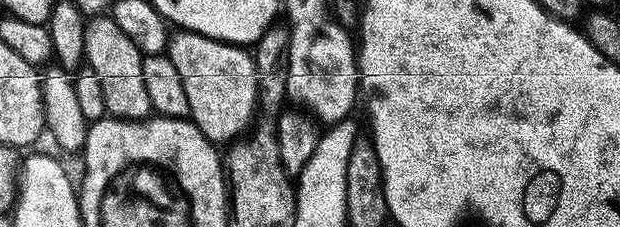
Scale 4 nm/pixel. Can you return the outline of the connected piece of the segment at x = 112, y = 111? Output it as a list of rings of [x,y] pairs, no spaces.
[[[111,16],[94,17],[86,25],[85,57],[88,67],[93,68],[101,80],[105,108],[112,117],[139,122],[152,113],[149,95],[143,82],[144,55]]]

